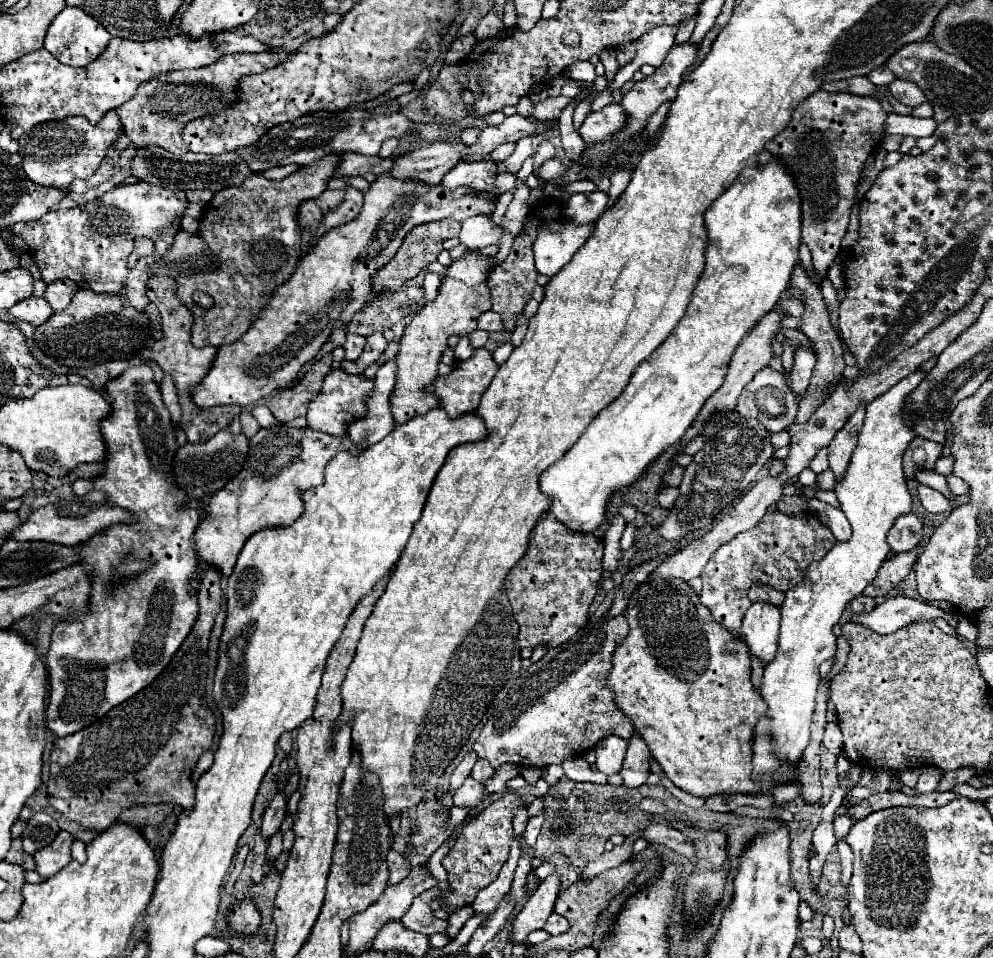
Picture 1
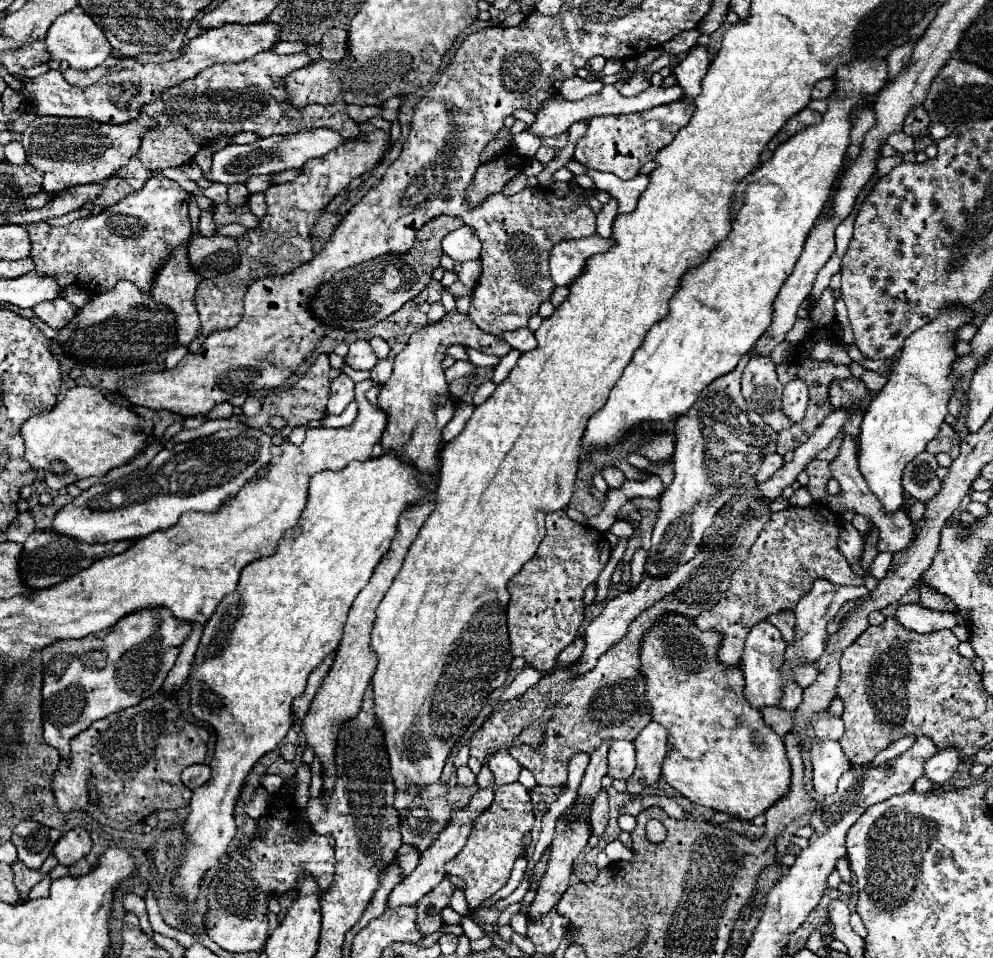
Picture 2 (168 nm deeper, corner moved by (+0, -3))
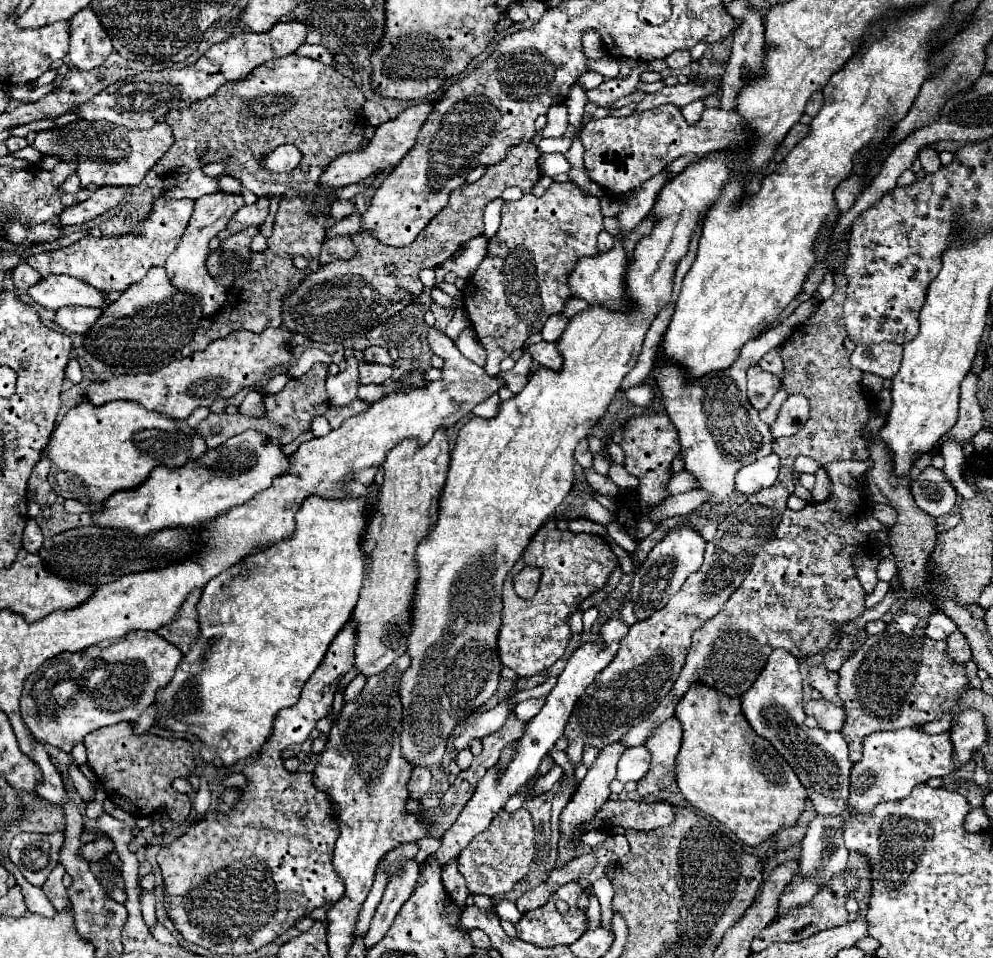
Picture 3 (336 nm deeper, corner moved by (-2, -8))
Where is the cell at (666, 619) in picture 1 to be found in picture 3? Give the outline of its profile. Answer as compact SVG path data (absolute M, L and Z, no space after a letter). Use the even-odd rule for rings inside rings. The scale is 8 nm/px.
M694 683L676 705L676 717L684 727L682 749L676 759L676 781L684 799L692 807L718 819L746 845L760 845L780 829L796 825L798 817L804 813L806 789L794 775L792 767L784 761L784 757L778 755L778 751L766 739L752 731L742 715L738 697L726 697L716 689Z

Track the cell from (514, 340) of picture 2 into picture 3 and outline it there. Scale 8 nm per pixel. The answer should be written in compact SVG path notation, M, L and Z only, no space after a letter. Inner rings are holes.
M540 341L536 345L530 345L528 353L532 355L532 359L536 363L540 363L546 369L552 369L552 371L560 371L562 369L562 355L560 355L556 343Z

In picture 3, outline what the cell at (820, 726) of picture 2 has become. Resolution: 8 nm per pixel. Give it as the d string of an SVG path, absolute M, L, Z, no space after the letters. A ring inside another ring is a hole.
M806 701L804 705L806 715L816 717L824 731L842 731L844 725L844 711L828 701Z

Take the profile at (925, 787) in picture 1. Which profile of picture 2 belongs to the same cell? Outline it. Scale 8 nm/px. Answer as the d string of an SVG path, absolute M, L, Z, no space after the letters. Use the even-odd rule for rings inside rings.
M948 748L938 752L924 764L924 776L928 776L934 784L946 784L954 776L958 766L960 766L958 752L954 748Z

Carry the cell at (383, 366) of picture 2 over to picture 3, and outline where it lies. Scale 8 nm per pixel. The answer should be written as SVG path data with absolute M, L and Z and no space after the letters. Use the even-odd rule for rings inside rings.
M360 385L358 387L358 399L362 399L368 405L380 401L382 397L384 397L384 387L380 387L380 385L368 385L368 387Z

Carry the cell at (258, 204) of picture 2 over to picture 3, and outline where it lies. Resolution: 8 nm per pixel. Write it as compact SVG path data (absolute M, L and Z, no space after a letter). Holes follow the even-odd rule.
M300 55L272 59L272 61L264 63L262 67L258 67L246 79L242 79L238 83L226 83L224 87L218 89L216 95L212 95L204 101L198 101L186 109L170 111L166 115L166 123L172 127L176 141L166 151L166 155L156 163L154 171L158 175L178 175L178 173L190 173L194 169L202 169L204 165L214 163L214 161L228 159L226 169L224 169L226 175L240 181L254 195L270 197L270 215L266 217L264 225L260 227L260 233L264 237L270 237L272 227L274 227L274 217L278 213L278 203L288 189L296 191L302 197L306 197L306 195L314 197L314 209L310 211L312 215L320 215L320 213L324 213L324 209L328 205L332 205L330 193L320 187L320 175L326 171L326 167L338 155L362 149L364 127L366 127L366 117L362 111L364 101L366 101L366 97L354 85L354 81L344 77L330 65L324 65L324 63L318 63L314 59L300 57ZM282 143L294 143L294 147L298 147L298 151L302 151L302 163L286 175L274 175L270 171L262 171L262 155L266 155L266 151L272 151L274 147L282 145Z

